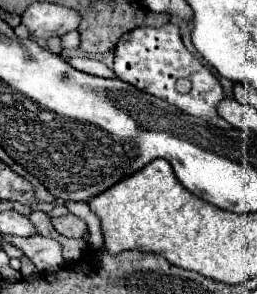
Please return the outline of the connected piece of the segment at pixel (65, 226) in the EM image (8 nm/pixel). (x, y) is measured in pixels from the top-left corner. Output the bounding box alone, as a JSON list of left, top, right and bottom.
[52,214,88,238]

